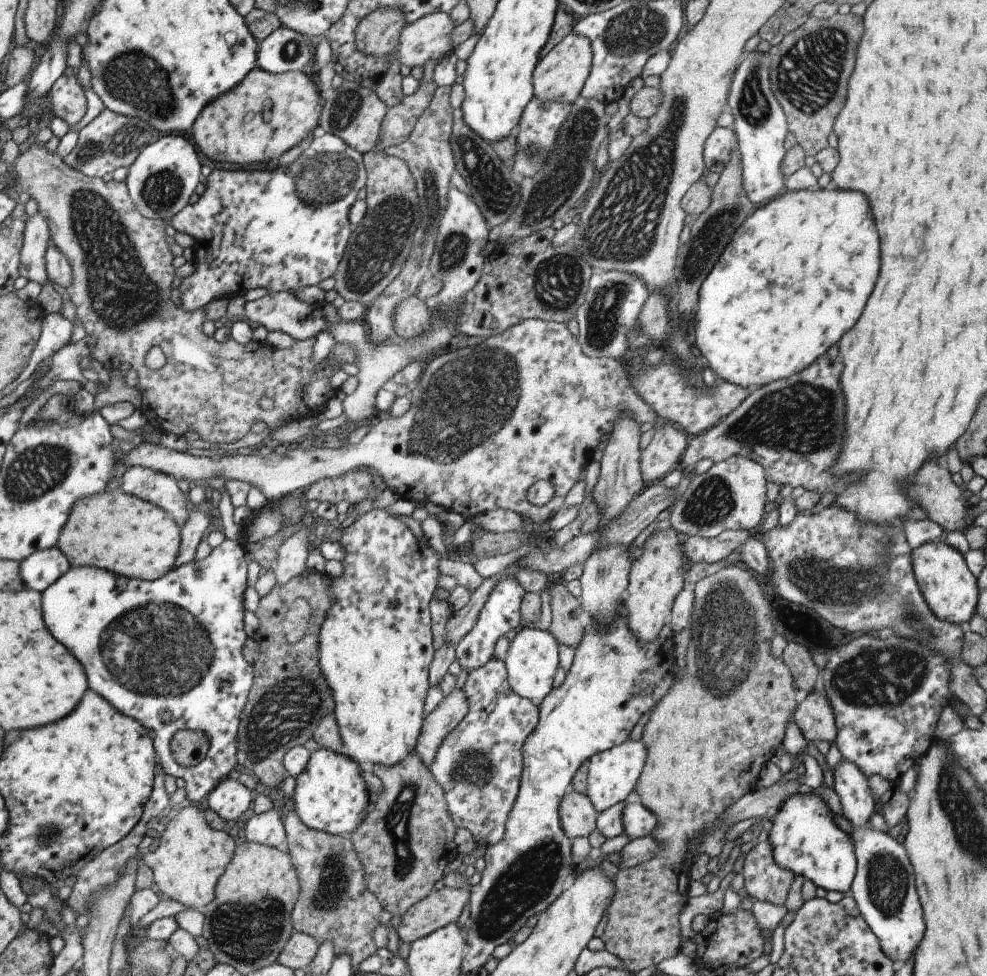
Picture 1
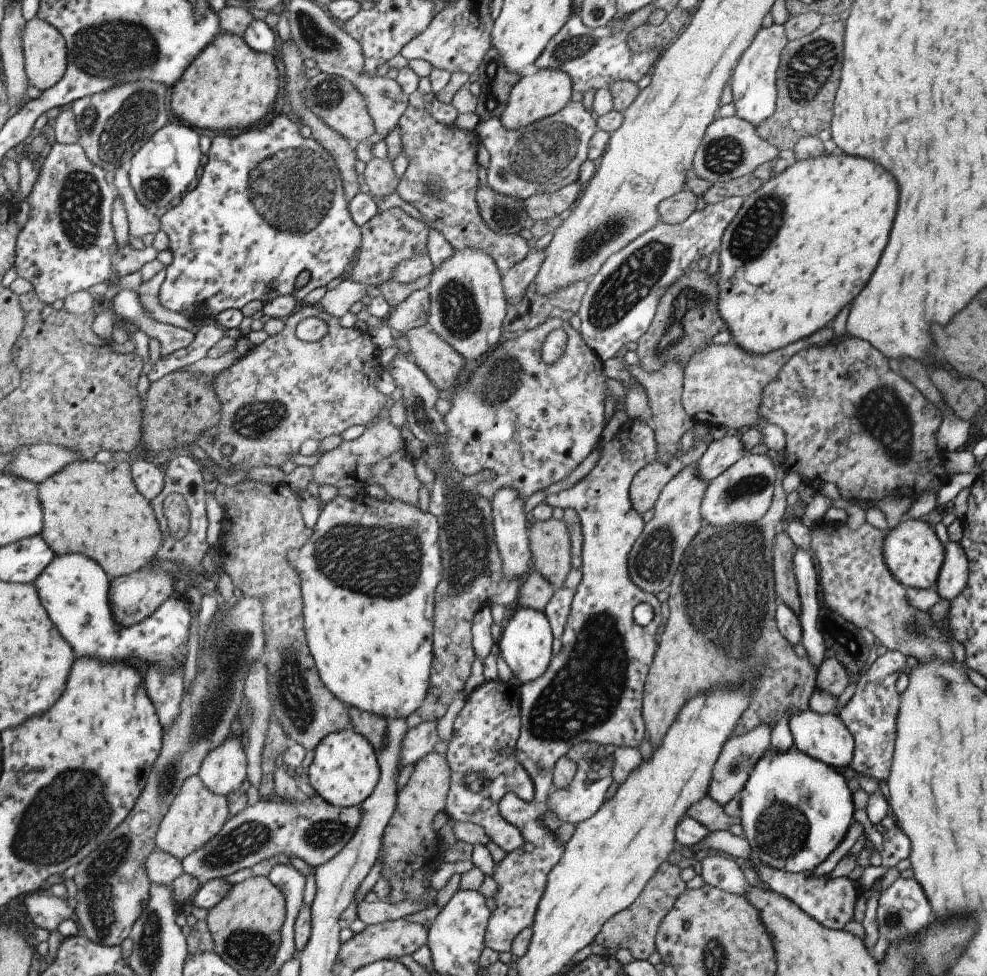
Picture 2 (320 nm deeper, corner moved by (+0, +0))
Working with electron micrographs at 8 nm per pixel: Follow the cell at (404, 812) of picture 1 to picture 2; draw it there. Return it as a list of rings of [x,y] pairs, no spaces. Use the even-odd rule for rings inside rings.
[[[346,706],[347,714],[351,730],[361,734],[375,752],[379,752],[385,744],[385,730],[387,730],[386,720],[379,718],[375,714],[369,714],[369,712],[361,712],[357,708]]]

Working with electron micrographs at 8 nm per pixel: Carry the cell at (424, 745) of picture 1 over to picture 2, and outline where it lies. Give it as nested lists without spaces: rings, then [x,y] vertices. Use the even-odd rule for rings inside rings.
[[[431,750],[415,762],[407,784],[396,792],[395,807],[383,830],[378,851],[381,860],[380,877],[387,880],[391,888],[390,904],[407,898],[419,900],[423,896],[428,896],[427,887],[430,887],[431,874],[441,864],[438,849],[441,840],[437,832],[431,828],[431,822],[435,814],[444,811],[450,776],[451,770],[445,754]]]

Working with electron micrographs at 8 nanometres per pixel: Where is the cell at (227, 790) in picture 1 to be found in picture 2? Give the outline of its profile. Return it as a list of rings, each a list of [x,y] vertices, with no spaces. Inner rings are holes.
[[[234,733],[213,748],[200,764],[196,775],[209,792],[226,797],[246,779],[244,737]]]

